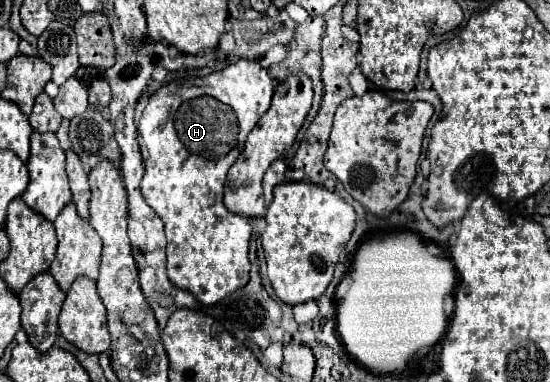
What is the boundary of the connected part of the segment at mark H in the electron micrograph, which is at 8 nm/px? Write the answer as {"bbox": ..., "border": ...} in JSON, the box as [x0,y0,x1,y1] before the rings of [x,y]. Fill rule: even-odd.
{"bbox":[138,59,274,305],"border":[[[240,59],[234,65],[228,65],[222,71],[214,71],[208,77],[174,81],[160,87],[150,97],[150,103],[138,119],[138,133],[144,147],[148,149],[146,175],[142,179],[140,191],[166,227],[168,279],[176,287],[196,295],[196,301],[202,305],[214,305],[248,285],[248,247],[252,235],[250,219],[226,211],[222,195],[226,175],[236,157],[244,151],[248,137],[240,135],[240,129],[248,129],[248,113],[266,113],[270,109],[272,95],[274,81],[268,71],[258,61],[252,63],[248,59]]]}

